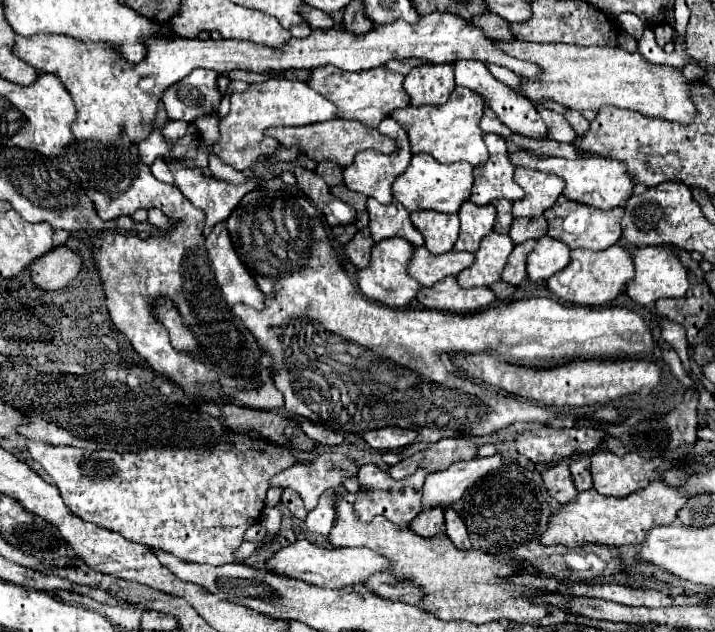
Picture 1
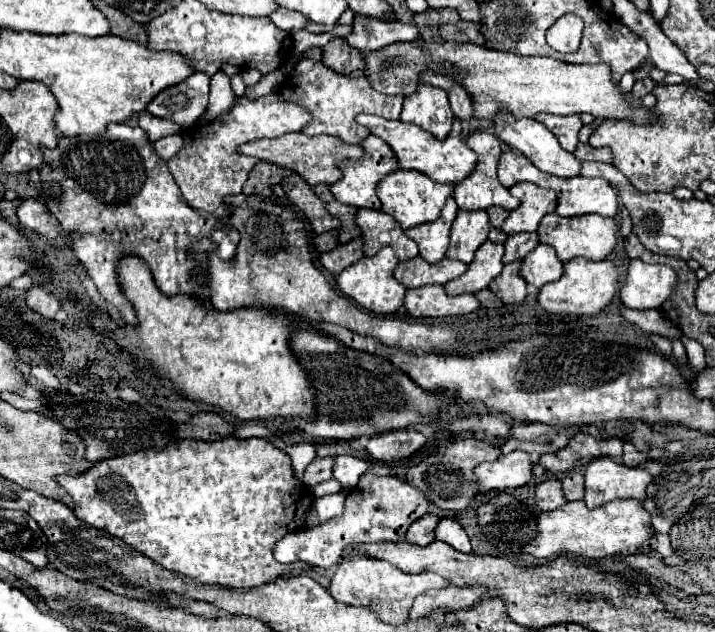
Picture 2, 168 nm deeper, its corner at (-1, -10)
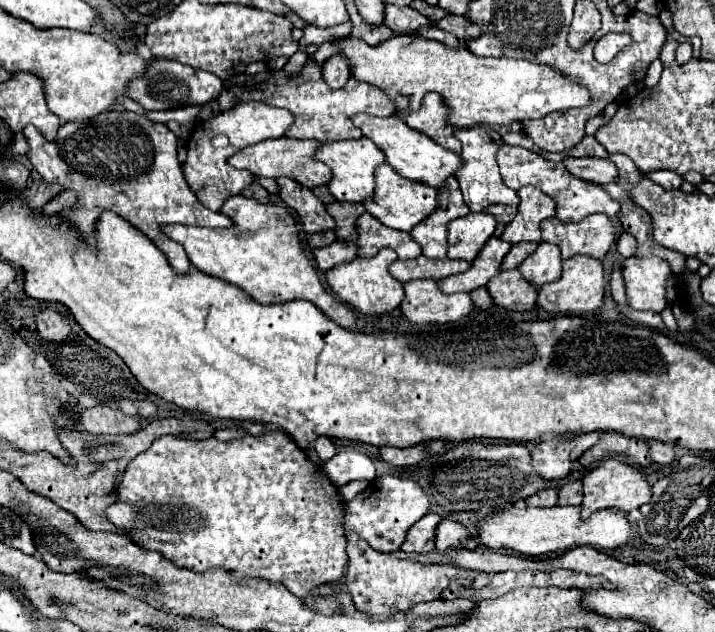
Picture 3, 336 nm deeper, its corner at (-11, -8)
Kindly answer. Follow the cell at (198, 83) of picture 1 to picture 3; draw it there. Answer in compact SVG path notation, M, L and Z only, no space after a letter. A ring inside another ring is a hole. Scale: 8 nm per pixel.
M154 60L152 68L148 68L148 74L144 74L144 78L132 80L132 84L128 86L128 96L138 104L142 104L146 110L174 110L186 106L202 106L210 100L216 100L220 88L222 88L222 80L212 72L196 70L180 62Z

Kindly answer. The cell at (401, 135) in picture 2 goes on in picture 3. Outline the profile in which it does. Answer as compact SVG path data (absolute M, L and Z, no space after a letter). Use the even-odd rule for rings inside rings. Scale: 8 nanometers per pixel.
M356 114L352 122L364 132L366 138L370 138L386 154L386 162L400 176L408 180L420 180L424 184L440 188L440 184L444 184L444 180L454 176L454 172L464 164L460 154L448 152L446 148L440 148L440 144L436 144L430 136L424 136L424 132L416 132L414 128L408 128L400 116L378 118L370 114Z

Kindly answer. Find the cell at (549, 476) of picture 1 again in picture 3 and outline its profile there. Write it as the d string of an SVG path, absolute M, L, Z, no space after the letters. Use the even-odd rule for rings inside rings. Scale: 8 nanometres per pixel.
M544 488L536 492L534 496L526 498L528 506L556 506L558 504L558 490L556 488Z

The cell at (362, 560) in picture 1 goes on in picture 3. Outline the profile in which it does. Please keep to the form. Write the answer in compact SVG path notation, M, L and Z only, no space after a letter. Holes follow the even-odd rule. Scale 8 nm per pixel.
M356 534L348 536L348 574L346 586L352 594L354 606L366 616L394 616L398 612L408 612L420 602L430 602L440 596L442 590L456 582L466 588L482 588L490 582L490 576L484 572L460 570L444 564L422 564L412 560L400 560L394 554L376 552Z

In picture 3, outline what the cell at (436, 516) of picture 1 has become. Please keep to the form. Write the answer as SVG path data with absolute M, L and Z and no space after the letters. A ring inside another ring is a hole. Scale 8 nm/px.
M428 512L416 526L408 530L408 536L404 544L400 546L406 552L432 552L436 548L434 536L436 536L436 526L442 518L434 512Z

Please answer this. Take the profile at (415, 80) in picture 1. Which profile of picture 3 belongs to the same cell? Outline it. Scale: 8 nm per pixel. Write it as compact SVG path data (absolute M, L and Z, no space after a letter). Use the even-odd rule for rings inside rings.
M428 92L420 110L406 116L406 124L432 136L432 140L436 140L440 146L452 152L460 152L460 140L454 136L456 128L448 124L448 106L438 92Z

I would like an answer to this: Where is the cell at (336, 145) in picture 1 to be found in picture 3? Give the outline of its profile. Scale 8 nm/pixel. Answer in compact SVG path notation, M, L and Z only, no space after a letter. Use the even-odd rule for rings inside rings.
M288 136L282 138L274 138L274 140L264 140L258 144L252 144L248 148L242 148L240 152L236 152L234 156L230 156L230 164L234 168L240 170L250 170L254 176L264 176L264 178L280 178L280 176L288 176L308 188L326 184L332 178L332 170L322 162L316 160L316 150L322 144L318 140L292 140Z

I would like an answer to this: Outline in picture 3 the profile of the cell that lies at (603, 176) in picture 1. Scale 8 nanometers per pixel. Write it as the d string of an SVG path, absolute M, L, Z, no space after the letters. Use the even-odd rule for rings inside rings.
M504 144L500 148L500 152L498 152L498 166L500 166L500 174L504 178L504 184L508 188L518 190L522 186L532 184L532 186L538 186L540 190L544 190L548 196L552 196L556 200L556 204L558 204L556 216L562 222L580 222L586 216L596 214L596 212L602 212L602 214L614 218L620 212L620 202L610 198L610 194L606 192L606 186L596 184L596 182L580 180L580 178L568 174L562 164L546 160L546 158L538 156L536 152L532 152L532 150Z

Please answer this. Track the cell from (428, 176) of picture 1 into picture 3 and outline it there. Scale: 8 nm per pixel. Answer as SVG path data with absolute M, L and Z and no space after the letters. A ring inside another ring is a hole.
M382 164L376 168L376 194L374 198L364 202L364 208L372 216L376 216L384 226L410 232L418 222L428 218L438 208L438 190L428 184L410 182L408 178L400 176L392 166Z

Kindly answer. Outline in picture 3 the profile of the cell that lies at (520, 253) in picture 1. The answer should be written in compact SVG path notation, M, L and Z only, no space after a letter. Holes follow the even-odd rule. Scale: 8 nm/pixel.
M518 268L496 274L486 284L486 288L498 306L518 312L530 310L536 304L536 296L538 296L538 288L534 284L528 284L528 280L520 276Z

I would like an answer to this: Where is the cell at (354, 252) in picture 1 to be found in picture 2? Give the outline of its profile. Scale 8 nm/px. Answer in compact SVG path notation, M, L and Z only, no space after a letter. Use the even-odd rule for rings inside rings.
M354 238L346 244L340 244L336 246L334 250L330 252L324 252L320 254L320 264L332 272L332 274L340 274L344 268L348 268L350 264L358 262L362 258L362 240L360 238Z

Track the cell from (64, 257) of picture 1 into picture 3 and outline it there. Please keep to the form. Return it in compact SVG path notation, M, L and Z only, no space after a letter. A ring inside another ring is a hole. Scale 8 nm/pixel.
M54 306L40 310L40 314L36 316L36 324L38 324L38 334L44 340L60 342L70 334L70 326L68 326L66 318Z

